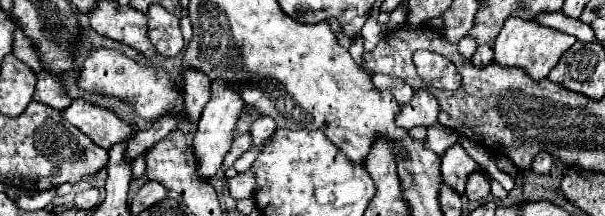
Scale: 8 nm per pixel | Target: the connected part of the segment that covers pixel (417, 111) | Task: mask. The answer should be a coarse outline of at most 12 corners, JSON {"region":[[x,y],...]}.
{"region":[[426,89],[400,105],[396,125],[412,129],[438,123],[440,105]]}

